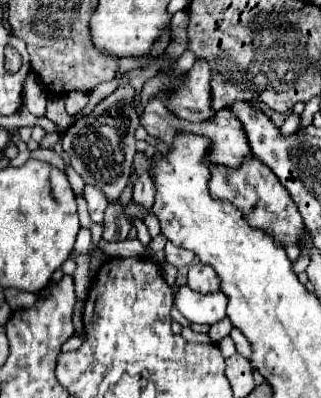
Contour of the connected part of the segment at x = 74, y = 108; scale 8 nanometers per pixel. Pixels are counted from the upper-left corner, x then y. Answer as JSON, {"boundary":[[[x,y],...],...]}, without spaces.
{"boundary":[[[74,91],[74,93],[66,93],[64,99],[66,99],[66,111],[68,111],[68,115],[76,115],[76,113],[80,113],[80,111],[84,109],[84,105],[88,103],[88,93],[78,93],[78,91]]]}

